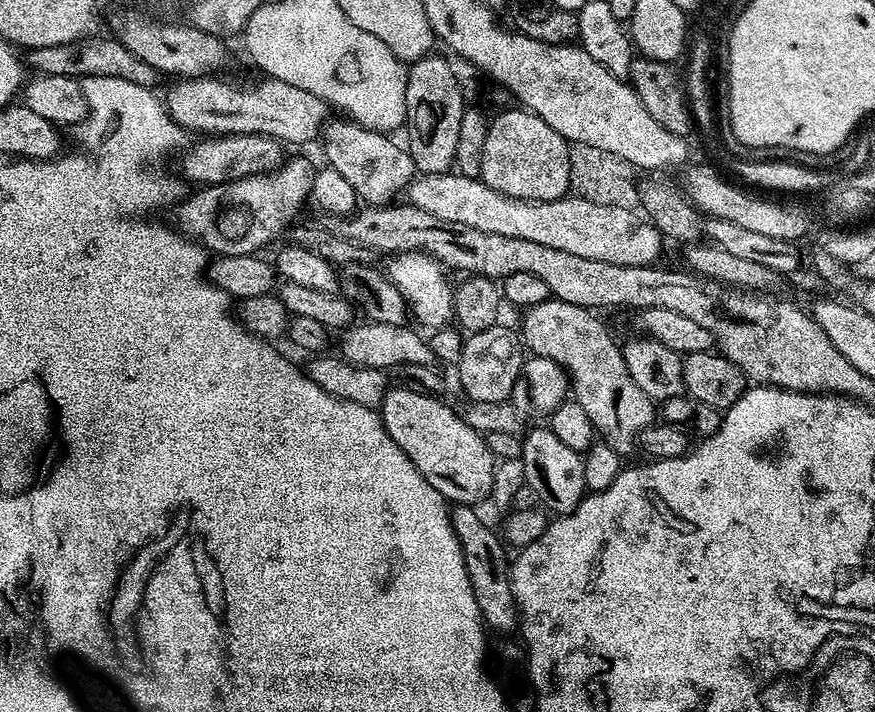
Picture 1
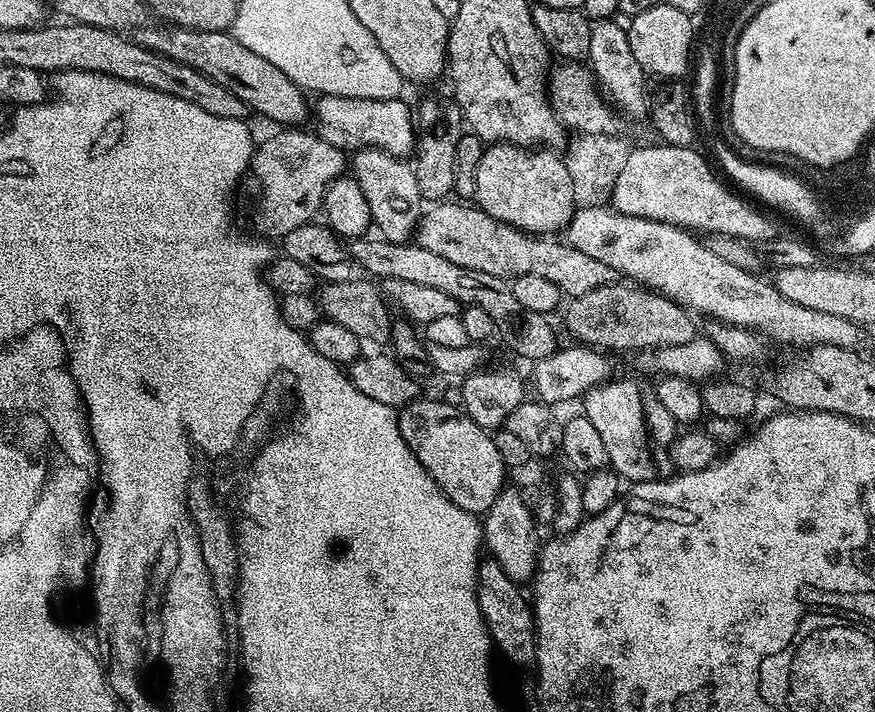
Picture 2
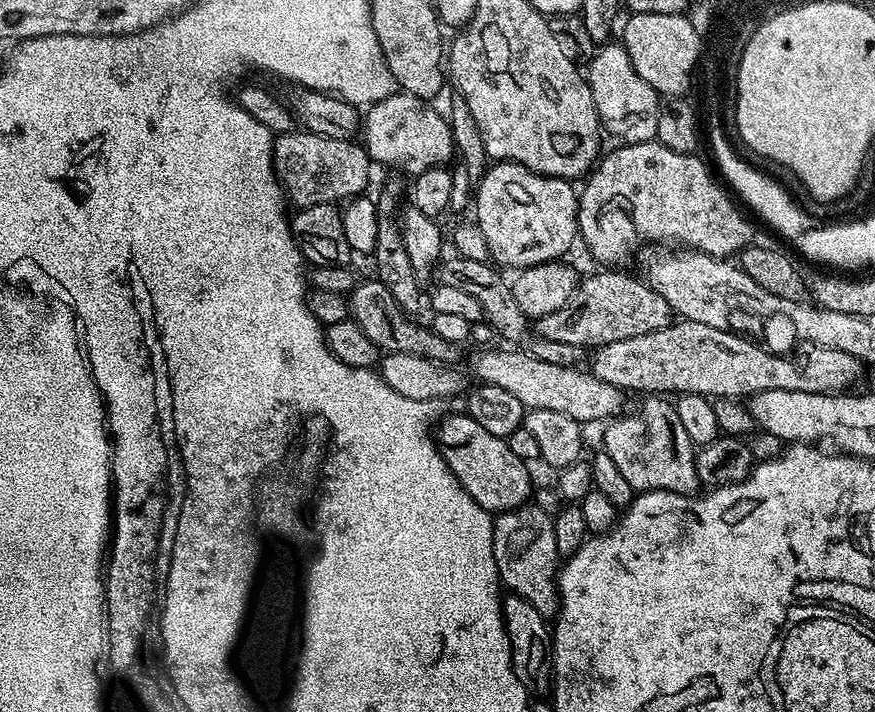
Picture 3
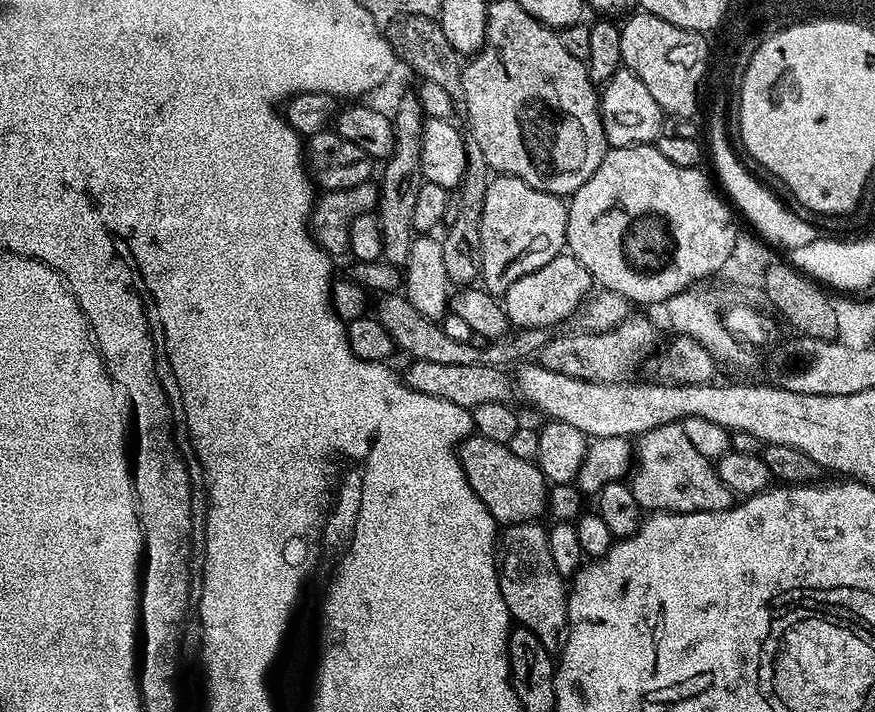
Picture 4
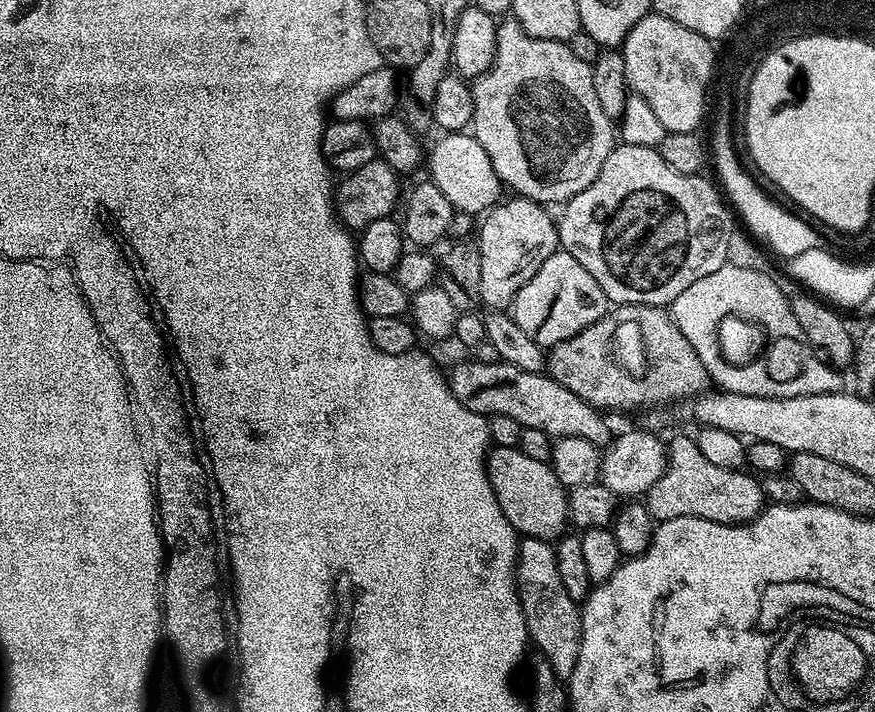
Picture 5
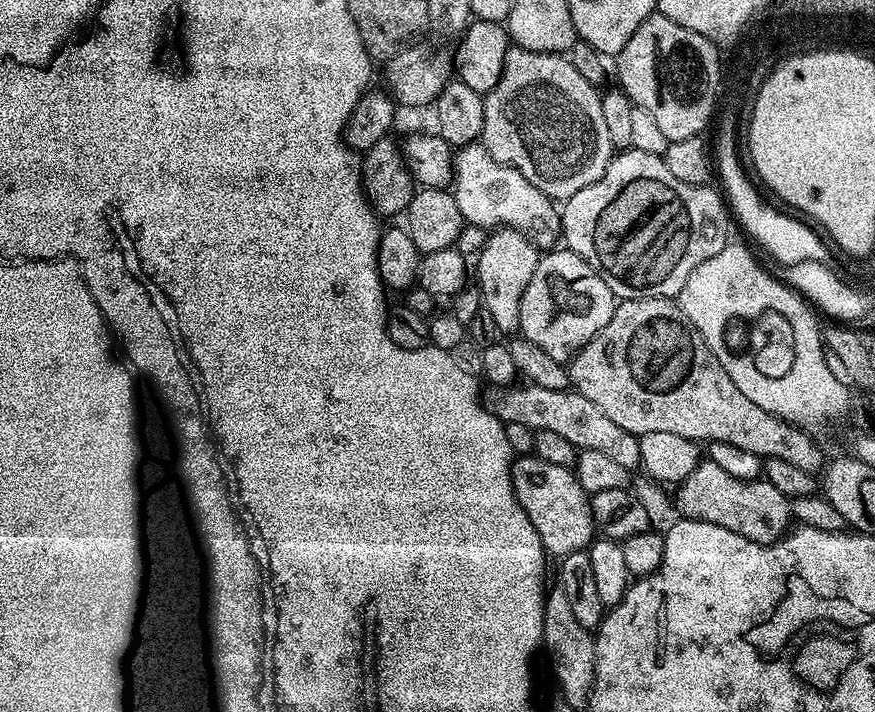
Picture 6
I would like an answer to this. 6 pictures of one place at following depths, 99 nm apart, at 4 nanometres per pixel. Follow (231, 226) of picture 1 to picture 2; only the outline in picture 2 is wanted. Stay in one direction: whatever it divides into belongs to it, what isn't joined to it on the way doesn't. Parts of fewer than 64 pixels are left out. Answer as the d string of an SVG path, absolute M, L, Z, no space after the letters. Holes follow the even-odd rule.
M292 126L287 130L276 130L269 140L264 140L255 145L250 165L251 175L256 175L256 184L260 187L260 217L256 224L268 236L283 238L290 234L290 230L298 230L298 226L313 223L318 213L324 207L326 190L338 177L346 172L345 149L326 142L316 135L315 131L300 132L299 127Z

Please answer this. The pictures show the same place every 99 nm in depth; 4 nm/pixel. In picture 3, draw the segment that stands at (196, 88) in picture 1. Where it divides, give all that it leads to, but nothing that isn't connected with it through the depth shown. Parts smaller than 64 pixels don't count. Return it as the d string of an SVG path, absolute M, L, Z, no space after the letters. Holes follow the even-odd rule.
M403 90L371 105L362 116L362 143L369 160L377 165L389 164L394 168L392 170L401 173L409 172L412 178L431 168L447 165L447 160L454 156L452 125L445 117L443 120L432 106L429 101Z

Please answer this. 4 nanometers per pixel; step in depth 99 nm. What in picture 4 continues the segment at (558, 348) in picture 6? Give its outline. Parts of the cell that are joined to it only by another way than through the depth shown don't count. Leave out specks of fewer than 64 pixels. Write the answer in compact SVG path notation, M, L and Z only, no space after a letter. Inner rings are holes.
M561 254L554 257L546 266L526 274L526 278L518 278L510 290L502 297L504 313L508 315L509 325L517 329L542 328L551 329L551 324L560 324L568 315L575 313L584 303L593 287L592 276L571 254Z

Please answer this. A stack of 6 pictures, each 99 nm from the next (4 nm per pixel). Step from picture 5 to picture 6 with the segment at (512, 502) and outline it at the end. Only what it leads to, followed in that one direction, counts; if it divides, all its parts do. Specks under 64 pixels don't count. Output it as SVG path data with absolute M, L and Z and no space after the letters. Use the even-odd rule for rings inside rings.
M524 454L519 458L513 459L512 462L512 493L516 495L516 501L520 504L521 511L524 512L524 517L530 522L530 526L534 526L534 530L538 534L538 538L542 542L545 553L549 557L552 556L564 556L560 558L568 558L571 552L583 553L587 549L588 545L592 543L594 539L594 525L592 523L592 514L590 511L590 496L589 493L584 491L584 487L576 481L576 474L572 468L563 468L562 466L554 466L550 462L542 462L535 454Z

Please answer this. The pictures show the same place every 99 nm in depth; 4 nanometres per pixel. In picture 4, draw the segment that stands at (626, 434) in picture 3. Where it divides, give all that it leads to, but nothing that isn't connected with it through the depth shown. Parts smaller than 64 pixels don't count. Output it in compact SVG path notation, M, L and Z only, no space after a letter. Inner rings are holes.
M683 423L658 426L639 437L630 487L641 509L656 512L717 512L734 503L734 494L718 478L713 461L698 454L686 439Z

